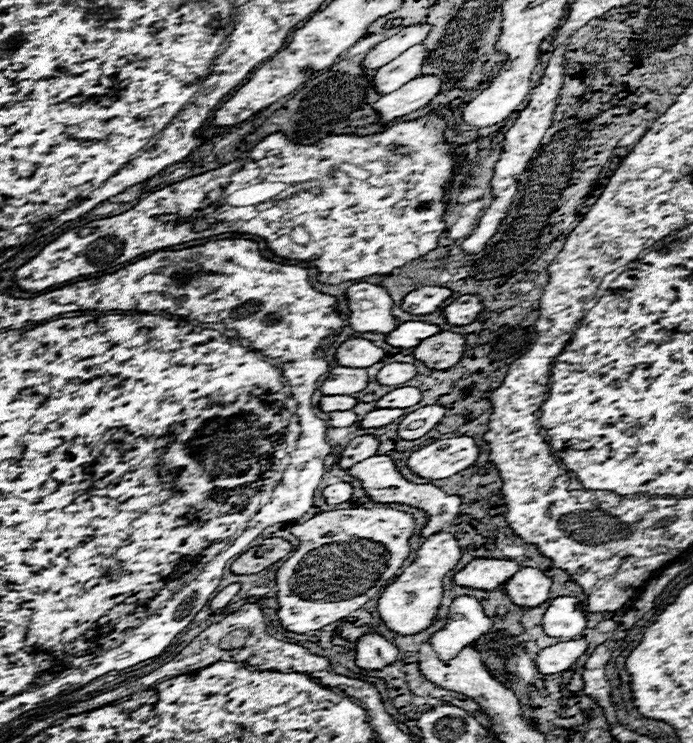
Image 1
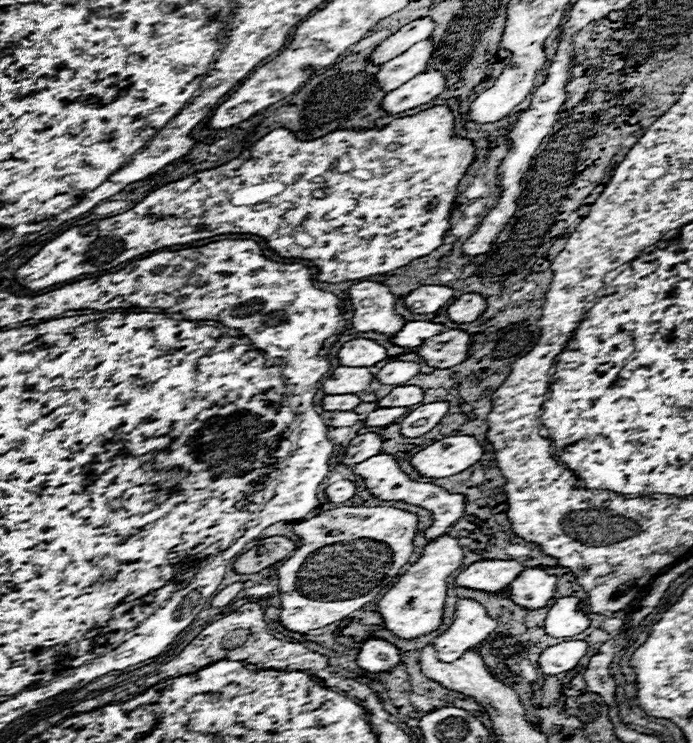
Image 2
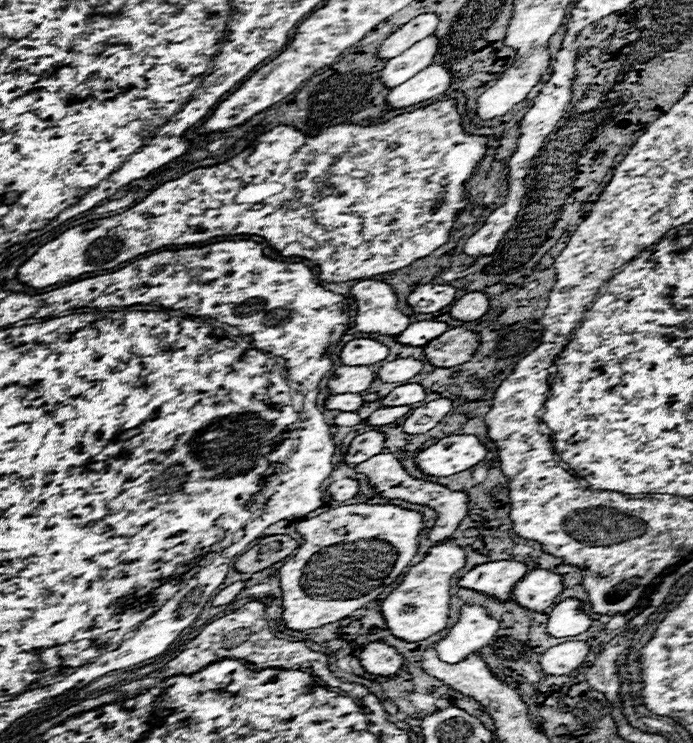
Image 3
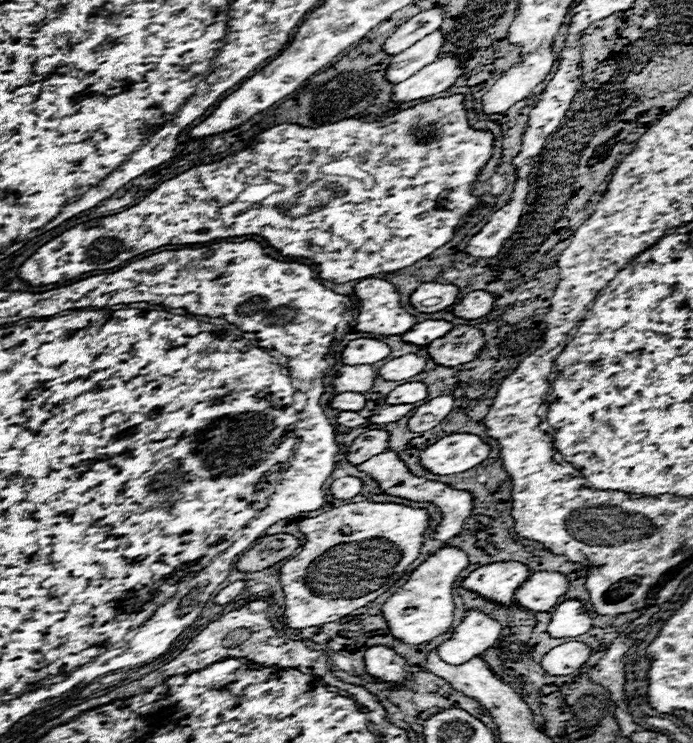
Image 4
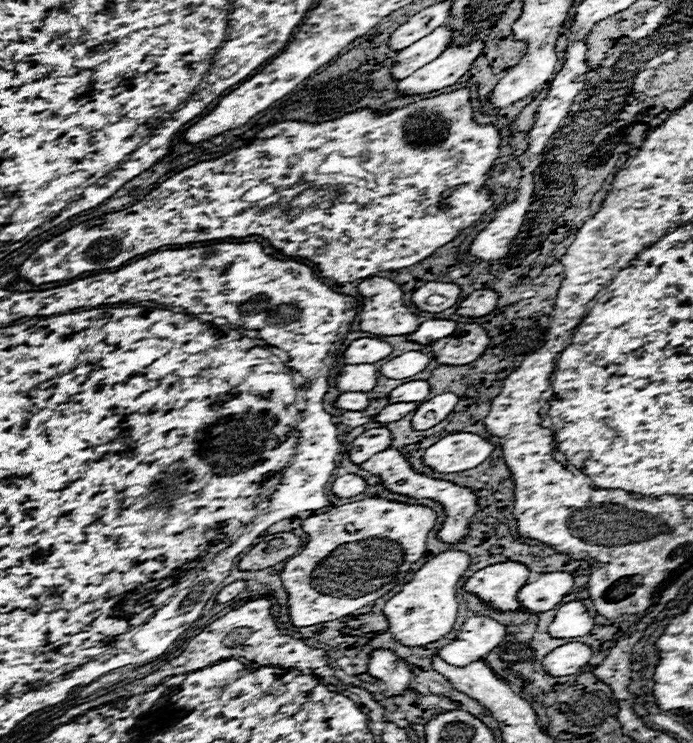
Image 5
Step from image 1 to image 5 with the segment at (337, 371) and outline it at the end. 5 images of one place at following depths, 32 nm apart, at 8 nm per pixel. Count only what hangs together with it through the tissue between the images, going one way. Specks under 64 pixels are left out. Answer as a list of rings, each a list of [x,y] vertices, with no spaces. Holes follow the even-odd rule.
[[[346,364],[336,378],[336,386],[342,392],[370,392],[376,388],[378,376],[380,372],[374,364]]]

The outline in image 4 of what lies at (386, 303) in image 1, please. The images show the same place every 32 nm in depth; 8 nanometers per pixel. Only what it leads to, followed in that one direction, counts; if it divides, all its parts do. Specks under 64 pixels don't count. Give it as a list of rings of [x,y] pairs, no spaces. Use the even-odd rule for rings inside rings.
[[[364,278],[354,290],[360,298],[356,326],[360,332],[400,336],[414,328],[416,318],[400,306],[400,292],[392,282],[382,278]]]

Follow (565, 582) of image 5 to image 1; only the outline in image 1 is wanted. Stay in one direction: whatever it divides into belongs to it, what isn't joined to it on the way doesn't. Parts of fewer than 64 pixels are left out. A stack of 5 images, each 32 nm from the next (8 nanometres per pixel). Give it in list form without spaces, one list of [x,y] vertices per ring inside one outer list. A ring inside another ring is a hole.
[[[522,568],[510,582],[506,582],[504,592],[514,604],[522,608],[536,608],[550,600],[552,582],[554,580],[538,568]]]

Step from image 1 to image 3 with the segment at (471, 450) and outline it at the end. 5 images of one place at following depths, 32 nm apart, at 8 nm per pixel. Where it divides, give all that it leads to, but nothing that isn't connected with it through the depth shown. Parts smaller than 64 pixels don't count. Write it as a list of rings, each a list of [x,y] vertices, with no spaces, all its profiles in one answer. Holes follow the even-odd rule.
[[[450,434],[416,456],[416,464],[430,476],[452,476],[464,472],[488,454],[488,448],[474,434]]]

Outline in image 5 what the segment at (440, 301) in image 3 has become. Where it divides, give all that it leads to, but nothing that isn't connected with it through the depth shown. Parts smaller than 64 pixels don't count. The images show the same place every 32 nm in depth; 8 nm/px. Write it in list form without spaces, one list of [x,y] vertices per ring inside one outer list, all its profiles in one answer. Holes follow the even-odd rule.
[[[426,282],[412,294],[412,302],[424,312],[444,312],[458,302],[460,292],[454,282]]]

